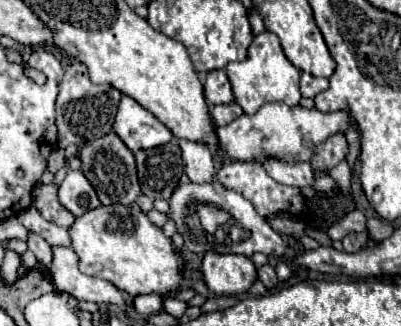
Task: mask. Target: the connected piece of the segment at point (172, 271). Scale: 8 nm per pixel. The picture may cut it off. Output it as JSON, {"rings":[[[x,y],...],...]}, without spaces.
{"rings":[[[112,204],[108,206],[100,206],[96,210],[86,212],[84,216],[76,218],[74,226],[70,228],[70,236],[72,236],[72,248],[80,258],[80,270],[88,276],[96,276],[96,278],[104,278],[110,280],[116,288],[128,292],[130,296],[138,296],[138,294],[170,294],[176,292],[180,288],[180,284],[184,282],[182,270],[184,270],[184,258],[182,254],[176,250],[172,238],[168,238],[162,228],[158,228],[156,224],[152,224],[148,220],[148,216],[136,206],[122,206],[122,204]]]}

